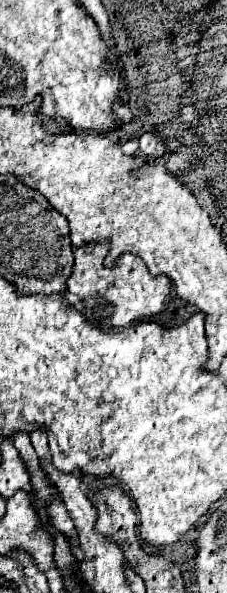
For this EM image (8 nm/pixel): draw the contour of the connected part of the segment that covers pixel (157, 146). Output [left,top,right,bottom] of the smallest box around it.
[136,133,166,159]

